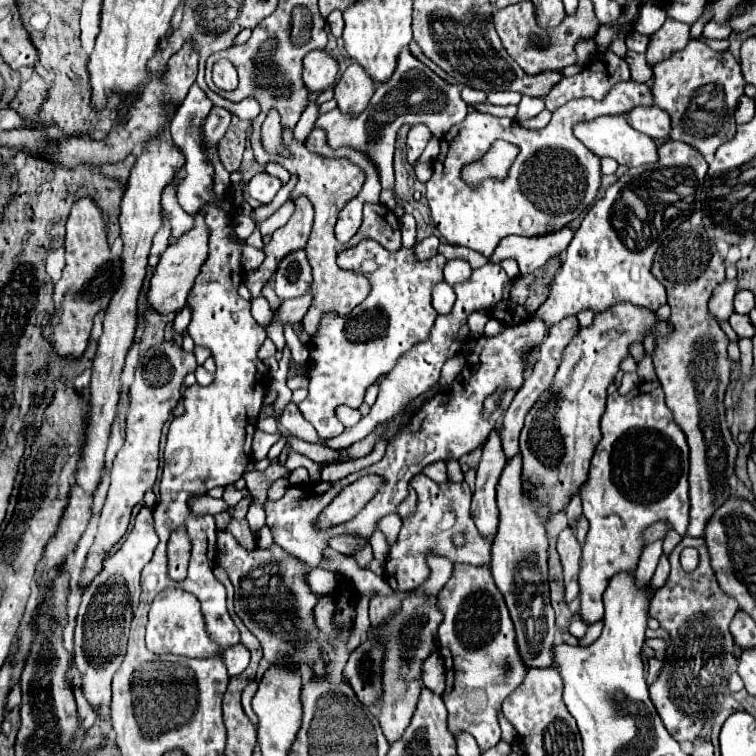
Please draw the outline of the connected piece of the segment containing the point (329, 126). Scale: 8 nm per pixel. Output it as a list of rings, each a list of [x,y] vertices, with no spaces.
[[[403,47],[399,53],[399,69],[395,75],[377,87],[367,109],[359,117],[347,117],[339,109],[333,109],[325,115],[319,115],[315,121],[315,129],[323,129],[327,133],[327,145],[331,149],[349,147],[367,155],[367,159],[377,167],[379,181],[383,189],[395,191],[393,177],[393,151],[395,151],[395,135],[403,123],[427,123],[435,137],[443,137],[453,125],[461,123],[467,115],[467,105],[459,95],[459,85],[451,85],[433,73],[427,65],[423,65],[409,47]]]

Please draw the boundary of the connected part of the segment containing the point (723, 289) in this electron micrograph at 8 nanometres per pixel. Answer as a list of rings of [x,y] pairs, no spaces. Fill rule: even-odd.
[[[723,281],[715,287],[713,297],[709,299],[709,313],[717,319],[717,323],[727,321],[733,313],[733,297],[737,293],[737,281]]]

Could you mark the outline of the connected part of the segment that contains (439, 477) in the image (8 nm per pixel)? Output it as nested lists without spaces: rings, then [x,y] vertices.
[[[437,461],[437,463],[431,463],[423,469],[423,473],[433,479],[433,481],[447,481],[447,469],[445,469],[445,463],[443,461]]]

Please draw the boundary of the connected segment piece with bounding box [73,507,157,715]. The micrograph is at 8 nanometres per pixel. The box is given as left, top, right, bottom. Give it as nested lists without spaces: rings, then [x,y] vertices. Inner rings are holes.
[[[147,507],[135,517],[133,529],[125,535],[123,545],[103,559],[99,575],[83,589],[81,607],[75,625],[75,655],[73,667],[81,675],[81,691],[89,705],[101,713],[111,705],[111,679],[123,663],[123,653],[127,651],[127,639],[133,615],[139,607],[141,595],[141,571],[151,561],[157,547],[157,535],[153,529],[153,513]]]

